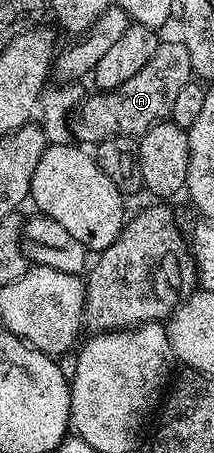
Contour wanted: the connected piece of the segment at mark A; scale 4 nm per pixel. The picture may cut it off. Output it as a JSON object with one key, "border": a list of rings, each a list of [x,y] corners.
{"border":[[[181,41],[159,42],[156,53],[152,53],[152,58],[144,64],[140,73],[136,73],[136,77],[128,77],[124,85],[111,91],[98,91],[83,98],[82,106],[72,119],[73,138],[82,145],[97,145],[113,135],[142,136],[152,129],[152,125],[169,120],[180,89],[192,82],[193,75],[192,60]]]}

